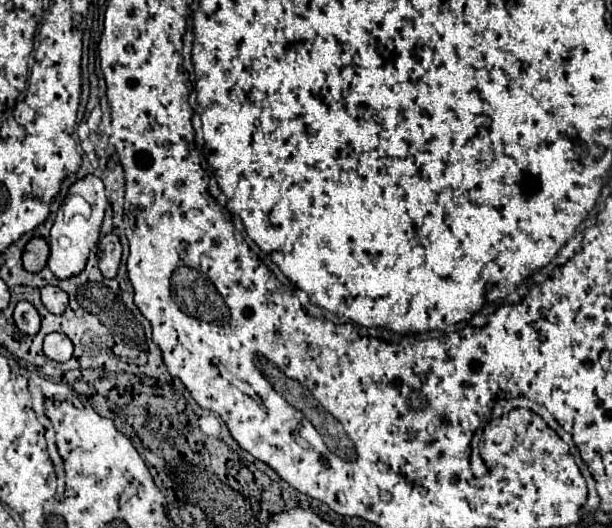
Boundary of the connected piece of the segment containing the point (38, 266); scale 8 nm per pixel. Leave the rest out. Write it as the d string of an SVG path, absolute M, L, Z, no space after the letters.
M32 237L24 249L24 255L22 255L24 269L30 273L40 273L46 267L48 257L50 257L50 247L48 247L46 239Z

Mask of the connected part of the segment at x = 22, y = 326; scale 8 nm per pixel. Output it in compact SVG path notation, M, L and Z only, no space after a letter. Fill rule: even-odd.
M20 301L16 305L14 323L22 333L28 333L28 335L36 335L36 331L40 331L40 315L36 307L28 301Z

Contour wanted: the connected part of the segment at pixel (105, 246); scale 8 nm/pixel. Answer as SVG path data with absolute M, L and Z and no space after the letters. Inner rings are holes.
M108 233L98 243L98 259L100 259L100 271L104 277L116 277L118 265L122 259L122 245L118 235Z

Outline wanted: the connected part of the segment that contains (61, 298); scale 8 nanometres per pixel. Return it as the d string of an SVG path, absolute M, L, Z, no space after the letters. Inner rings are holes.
M46 285L42 287L42 303L46 305L48 311L56 315L64 313L64 309L68 307L68 293L56 285Z

